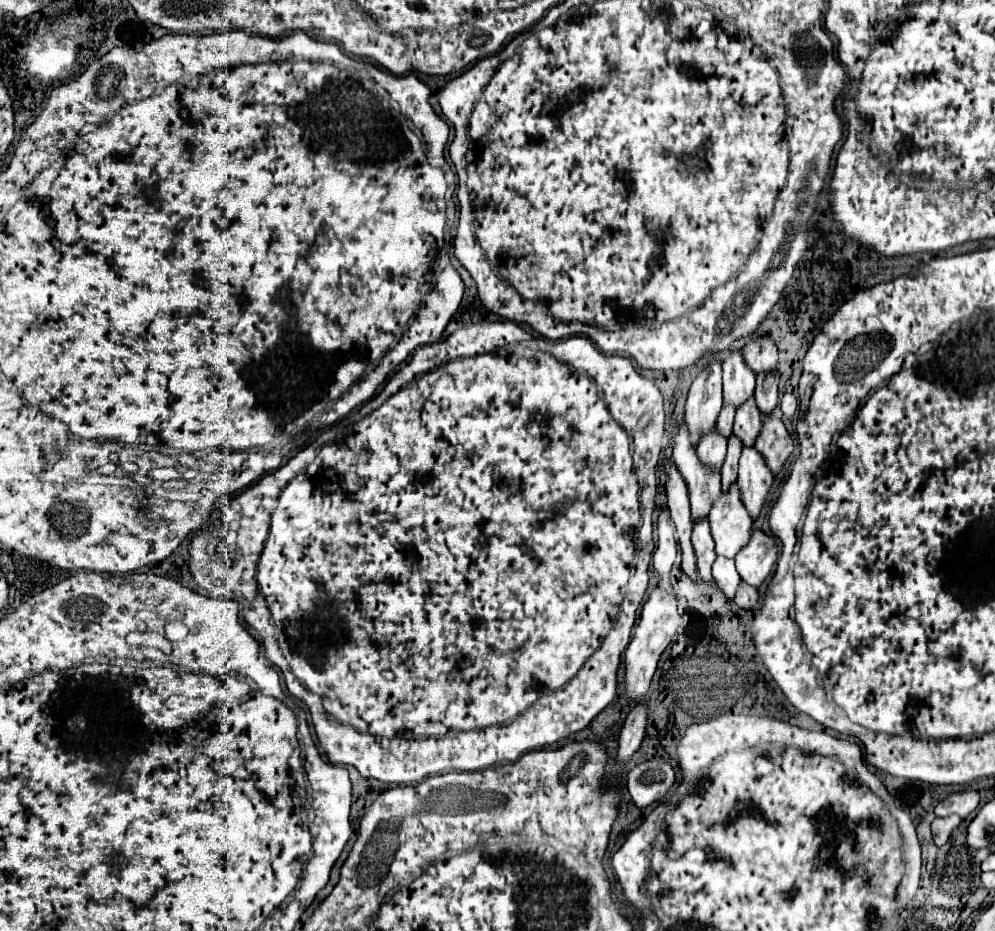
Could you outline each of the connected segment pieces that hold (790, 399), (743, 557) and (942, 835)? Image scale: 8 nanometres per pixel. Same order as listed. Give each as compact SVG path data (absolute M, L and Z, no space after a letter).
M789 393L783 395L779 409L781 409L781 413L783 413L787 419L791 419L793 413L795 413L795 409L797 409L797 399L795 399L795 395L789 395Z
M759 529L751 533L751 539L743 547L743 551L735 555L735 565L741 579L753 587L759 587L769 577L775 561L777 561L775 539Z
M951 815L951 817L947 817L947 819L935 819L933 823L931 823L931 831L933 831L933 839L935 839L935 843L941 847L947 839L949 839L949 831L951 831L951 827L953 825L959 825L959 817L957 815Z

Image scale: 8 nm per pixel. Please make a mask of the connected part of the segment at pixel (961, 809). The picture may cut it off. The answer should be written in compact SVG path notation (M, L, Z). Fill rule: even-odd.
M961 791L961 793L953 793L945 801L941 801L935 807L935 815L947 817L951 813L957 813L961 819L965 819L977 809L977 805L979 805L979 793L977 791Z

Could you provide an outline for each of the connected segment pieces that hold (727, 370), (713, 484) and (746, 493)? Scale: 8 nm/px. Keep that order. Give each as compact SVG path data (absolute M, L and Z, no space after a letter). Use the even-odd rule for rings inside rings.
M731 351L723 361L723 401L739 403L747 401L755 391L755 371L747 365L741 351Z
M685 421L677 431L671 459L681 471L683 479L687 481L693 519L707 515L711 509L711 503L721 493L721 475L713 467L707 467L699 461L697 449L691 445L691 435Z
M743 447L739 459L739 477L737 483L743 491L743 503L753 519L757 519L763 501L773 483L773 473L767 467L763 455L755 447Z

